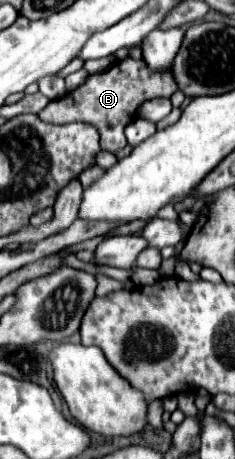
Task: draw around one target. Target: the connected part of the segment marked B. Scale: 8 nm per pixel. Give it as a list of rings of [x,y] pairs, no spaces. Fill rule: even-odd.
[[[124,58],[118,60],[112,68],[100,74],[92,74],[76,90],[66,96],[52,100],[38,116],[50,124],[68,124],[68,122],[88,122],[100,134],[100,146],[108,152],[116,152],[126,146],[124,128],[132,122],[136,108],[152,98],[170,98],[178,90],[170,72],[150,72],[142,60]]]

